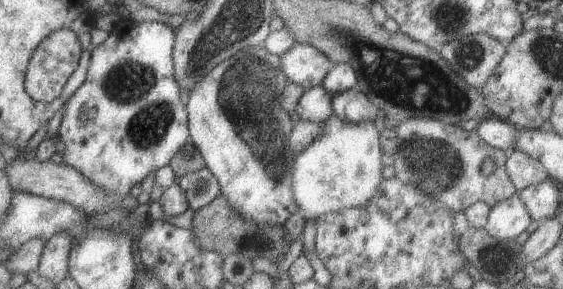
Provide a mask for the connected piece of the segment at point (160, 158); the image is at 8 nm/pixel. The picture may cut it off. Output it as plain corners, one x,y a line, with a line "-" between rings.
122,18
117,23
115,30
111,31
109,36
100,45
95,47
87,81
85,81
84,84
77,89
77,92
67,100
67,104
65,104
63,108
61,122
57,130
59,133
59,141
66,147
65,153
62,156
63,162
67,163
69,166
74,166
79,172
83,172
91,182
95,182
95,184
101,186
103,190
107,190
107,192
117,192
117,194
123,196
123,198
127,198
134,186
140,186
141,182
143,182
149,174
155,174
160,168
170,164
173,158
176,157
176,154
179,153
188,142
192,141
186,97
175,78
175,46
176,33
173,32
173,27
166,23
159,21
135,22
135,20
130,18

